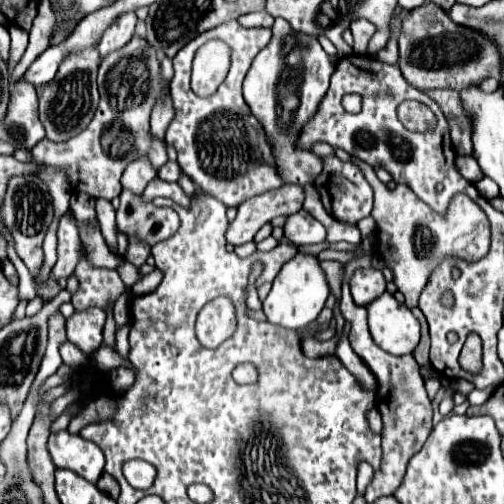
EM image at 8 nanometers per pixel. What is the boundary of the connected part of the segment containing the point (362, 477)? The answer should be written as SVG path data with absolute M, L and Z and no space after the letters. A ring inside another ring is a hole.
M360 462L358 464L358 492L362 494L366 490L366 484L372 480L374 468L368 462Z

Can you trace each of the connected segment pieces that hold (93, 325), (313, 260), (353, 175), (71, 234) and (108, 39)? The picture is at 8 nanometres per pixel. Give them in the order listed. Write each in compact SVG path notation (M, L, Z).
M102 308L74 312L74 316L66 320L66 338L76 344L84 356L90 356L102 344L104 322L106 312Z
M298 252L290 262L282 266L278 276L274 278L272 290L262 306L264 306L264 314L268 316L268 322L290 330L298 330L318 318L318 314L326 304L328 294L330 294L330 286L326 282L326 274L322 274L320 260L316 256Z
M336 156L324 158L324 170L314 180L314 186L322 198L322 204L330 216L334 216L340 222L356 224L358 220L370 216L372 212L372 188L366 182L362 170L352 162L342 162Z
M64 214L58 226L58 262L52 268L54 278L68 278L78 266L78 228Z
M122 14L122 18L118 18L118 22L114 22L114 26L110 26L110 30L106 30L106 34L100 38L98 42L98 52L104 58L106 54L126 46L134 34L134 26L136 26L136 14Z

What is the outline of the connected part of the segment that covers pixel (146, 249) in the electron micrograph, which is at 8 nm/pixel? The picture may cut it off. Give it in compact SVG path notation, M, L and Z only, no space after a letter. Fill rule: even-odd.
M128 238L128 248L126 248L128 262L132 262L134 266L142 266L148 256L150 256L150 246L146 246L146 242L138 242L138 238Z

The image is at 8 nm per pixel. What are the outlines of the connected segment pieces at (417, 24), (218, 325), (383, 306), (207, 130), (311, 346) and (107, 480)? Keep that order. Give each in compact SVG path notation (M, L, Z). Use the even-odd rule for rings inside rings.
M432 2L406 14L406 22L402 22L402 34L398 42L400 42L398 66L402 70L402 76L418 90L430 88L462 90L472 84L480 84L484 78L498 76L500 72L500 54L496 44L476 30L458 26L440 6Z
M216 298L198 314L196 336L202 346L216 348L236 330L236 310L230 298Z
M384 292L368 306L368 326L374 342L394 354L412 354L420 340L420 324L406 304L400 304L390 292Z
M230 20L196 36L174 56L174 78L170 82L174 120L170 122L164 140L176 148L182 172L190 176L204 194L218 198L228 208L238 208L244 200L286 184L276 172L272 144L268 142L264 128L252 116L242 98L242 80L254 56L270 42L270 36L272 32L268 28L244 28L236 20ZM204 38L222 38L222 42L226 42L232 50L230 72L220 84L218 92L210 98L200 98L190 88L192 58L198 46L204 44Z
M338 336L326 340L326 342L318 342L314 338L304 338L302 340L302 352L308 356L308 358L320 358L320 356L328 356L328 354L334 354L336 352L336 344L338 344Z
M102 474L96 486L98 486L102 492L106 492L110 498L114 498L114 500L116 500L118 494L120 494L120 486L118 486L118 482L116 482L110 474Z

